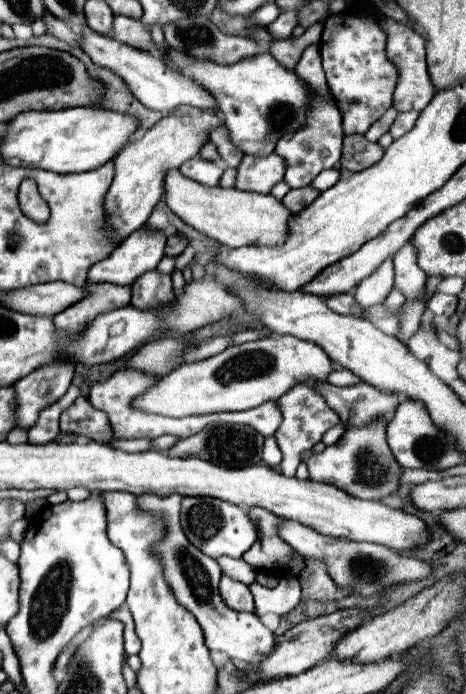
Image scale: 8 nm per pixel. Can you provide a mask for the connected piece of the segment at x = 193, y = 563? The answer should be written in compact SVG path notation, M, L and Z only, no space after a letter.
M139 496L139 508L151 510L167 520L167 534L165 538L155 546L157 554L163 560L165 566L165 578L169 580L171 590L177 596L177 602L185 606L199 622L205 646L209 650L225 652L233 662L259 662L263 656L267 656L273 650L273 632L261 624L261 620L253 612L237 612L233 608L227 608L219 594L219 576L217 576L217 560L205 556L199 548L189 544L185 538L181 526L179 526L179 512L181 512L181 496Z

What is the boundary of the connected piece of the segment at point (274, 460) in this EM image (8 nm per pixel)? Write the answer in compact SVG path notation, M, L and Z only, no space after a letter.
M269 436L265 440L265 446L263 446L263 462L270 467L276 467L280 464L282 459L282 453L279 449L277 441L273 436Z

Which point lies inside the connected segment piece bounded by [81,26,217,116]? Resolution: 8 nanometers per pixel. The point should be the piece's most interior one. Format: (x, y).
(155, 85)

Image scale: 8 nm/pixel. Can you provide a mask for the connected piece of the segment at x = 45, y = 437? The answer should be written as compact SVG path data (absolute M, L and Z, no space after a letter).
M71 386L61 400L57 400L53 406L45 408L41 412L37 424L27 430L29 432L29 442L33 442L33 444L53 442L59 436L59 416L61 416L61 412L65 408L69 408L79 394L81 394L81 390L77 386Z

